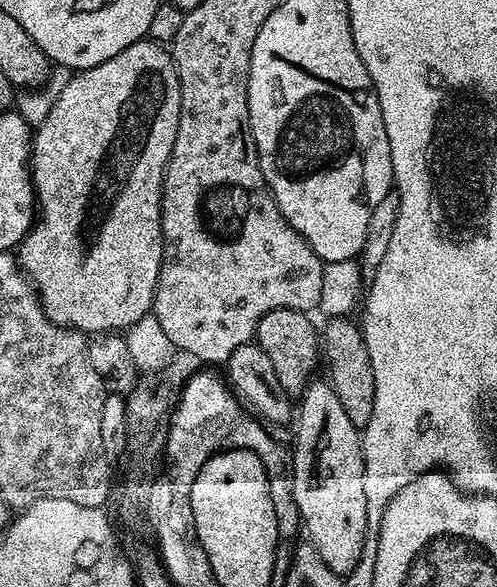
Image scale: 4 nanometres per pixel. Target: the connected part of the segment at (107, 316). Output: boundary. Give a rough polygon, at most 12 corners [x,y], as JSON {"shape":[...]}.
{"shape":[[81,68],[32,138],[18,259],[63,328],[152,311],[180,79]]}

